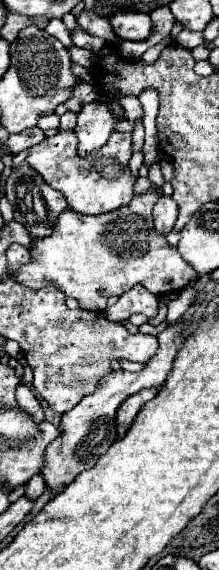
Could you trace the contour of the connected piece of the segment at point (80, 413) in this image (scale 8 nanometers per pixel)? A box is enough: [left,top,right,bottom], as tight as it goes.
[41,323,183,493]

